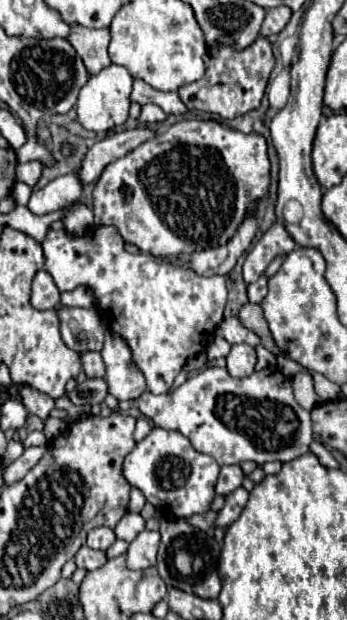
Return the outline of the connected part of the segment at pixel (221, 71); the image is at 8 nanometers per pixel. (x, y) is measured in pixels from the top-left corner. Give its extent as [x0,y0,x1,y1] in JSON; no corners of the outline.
[179,37,275,119]

